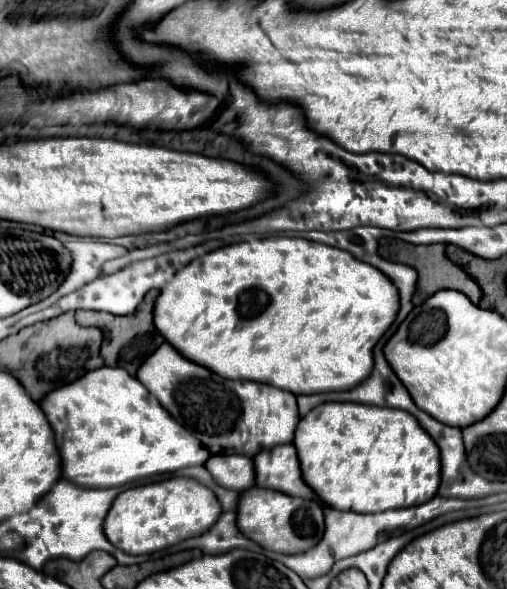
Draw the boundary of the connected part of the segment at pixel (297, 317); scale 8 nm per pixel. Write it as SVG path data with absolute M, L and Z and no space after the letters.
M267 237L267 239L253 239L253 241L233 243L233 245L215 249L211 253L205 253L203 257L197 257L183 269L179 269L165 283L165 287L161 289L161 295L155 301L153 325L165 337L169 345L173 345L179 353L183 353L185 359L191 359L193 363L207 367L209 371L221 377L235 379L235 381L267 383L277 389L291 391L293 395L311 395L311 393L325 393L325 391L345 391L355 387L355 383L361 383L371 373L371 367L373 367L371 349L389 329L389 325L395 321L397 309L399 309L399 295L395 295L395 287L387 283L387 277L379 275L375 267L367 267L367 263L355 259L351 253L337 247L323 245L323 243L311 243L299 237Z

